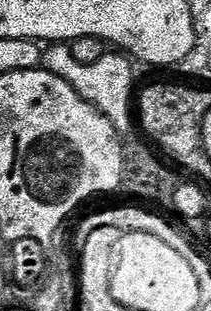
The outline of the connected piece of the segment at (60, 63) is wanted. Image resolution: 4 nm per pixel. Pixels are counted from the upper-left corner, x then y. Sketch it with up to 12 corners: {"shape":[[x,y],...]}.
{"shape":[[70,43],[43,48],[44,72],[97,100],[116,132],[133,124],[127,100],[132,61],[109,54],[88,64]]}

